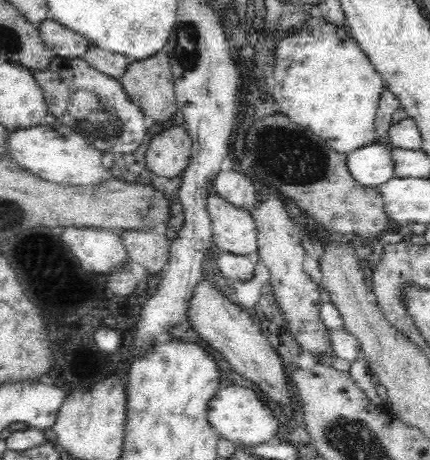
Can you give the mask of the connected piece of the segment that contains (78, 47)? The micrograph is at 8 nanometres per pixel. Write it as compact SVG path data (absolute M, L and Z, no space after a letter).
M51 18L40 24L38 29L45 46L59 58L82 58L91 46L84 36L65 28Z

